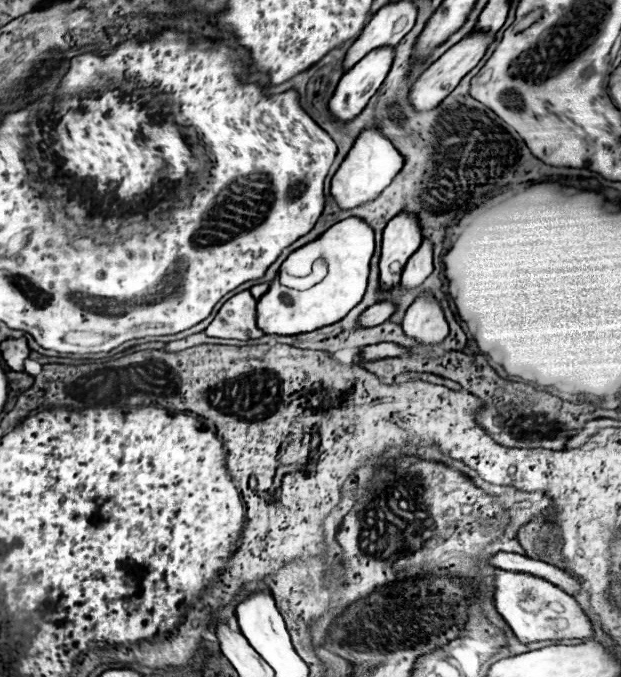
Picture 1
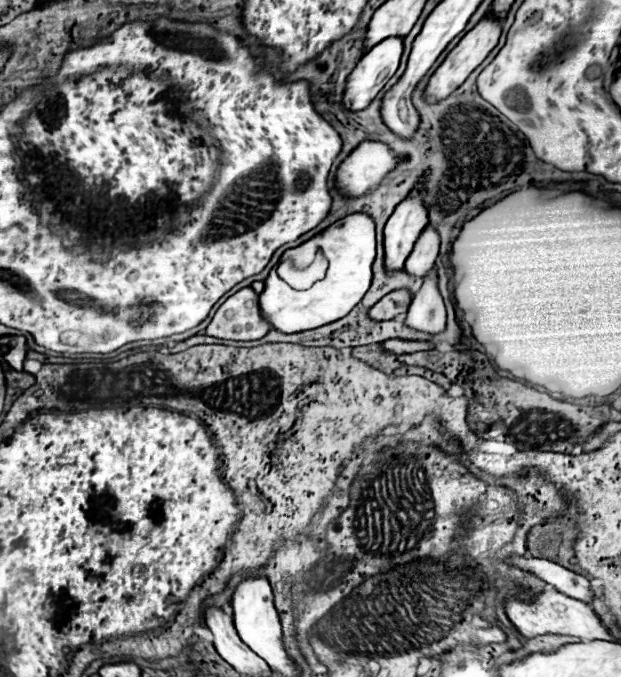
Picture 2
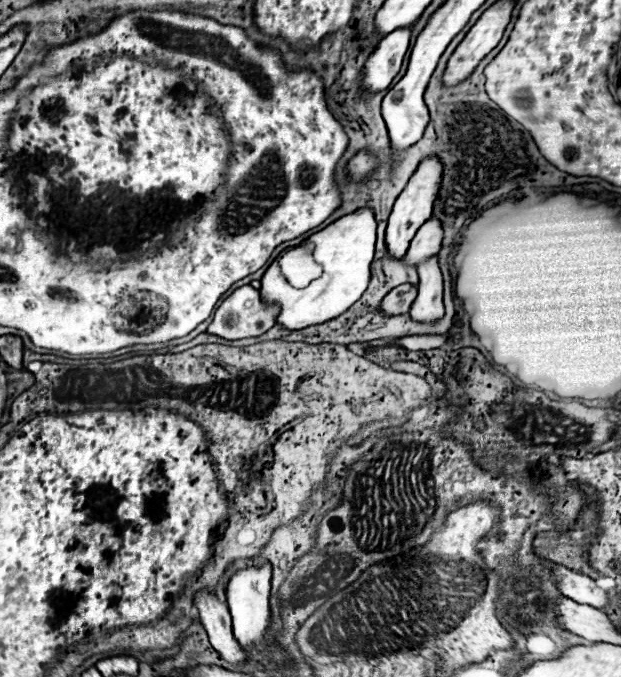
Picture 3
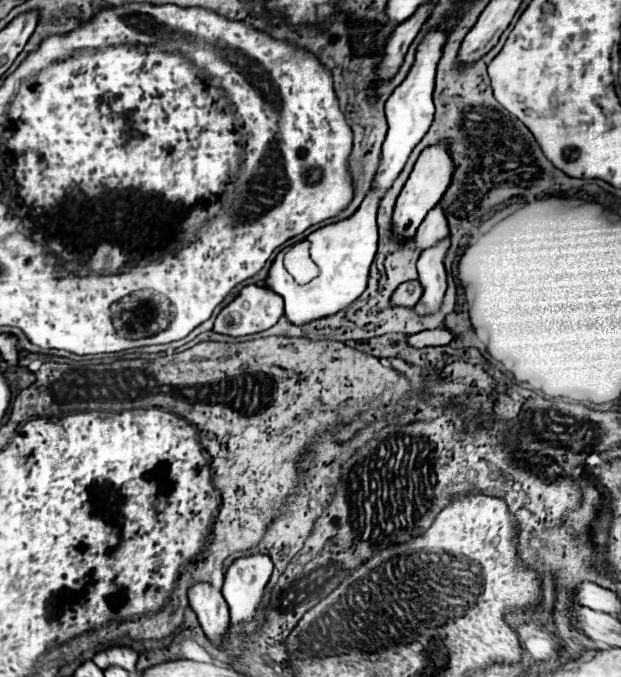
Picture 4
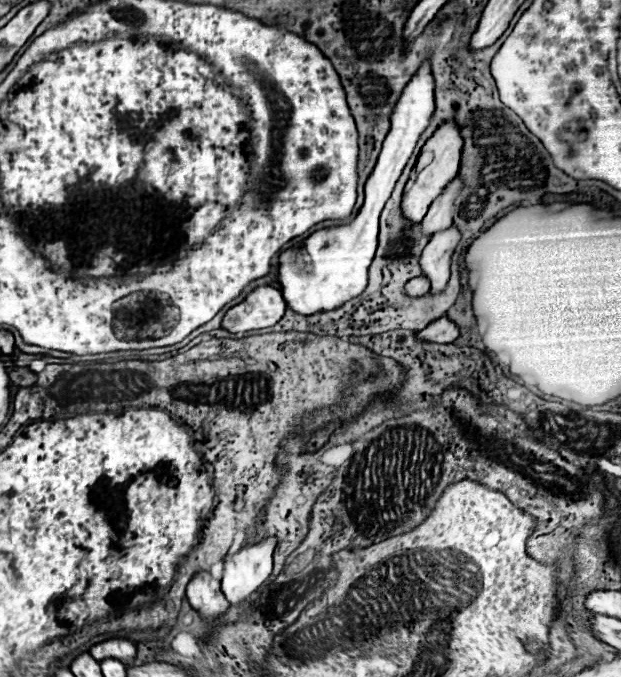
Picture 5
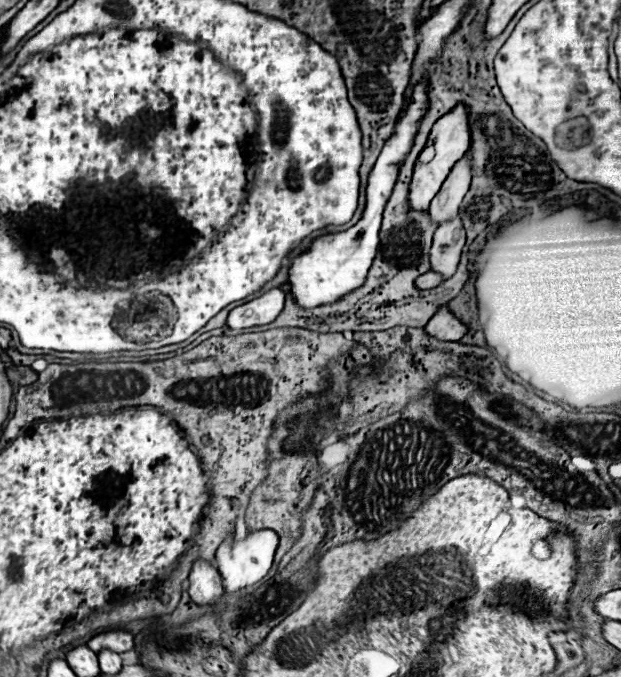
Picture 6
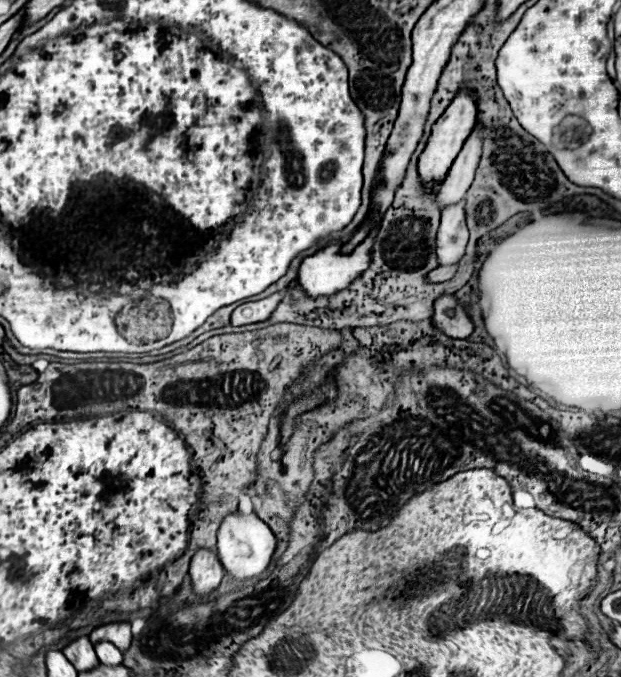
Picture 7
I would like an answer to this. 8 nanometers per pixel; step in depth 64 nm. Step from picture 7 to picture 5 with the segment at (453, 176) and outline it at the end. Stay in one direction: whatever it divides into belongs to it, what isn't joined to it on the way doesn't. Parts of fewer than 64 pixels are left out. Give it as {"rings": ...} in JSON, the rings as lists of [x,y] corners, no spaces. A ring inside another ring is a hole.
{"rings":[[[458,174],[440,194],[440,198],[436,198],[428,210],[428,214],[422,220],[422,230],[428,234],[436,234],[440,230],[446,230],[452,226],[454,222],[454,206],[456,206],[456,198],[462,194],[464,188],[464,178],[462,174]]]}

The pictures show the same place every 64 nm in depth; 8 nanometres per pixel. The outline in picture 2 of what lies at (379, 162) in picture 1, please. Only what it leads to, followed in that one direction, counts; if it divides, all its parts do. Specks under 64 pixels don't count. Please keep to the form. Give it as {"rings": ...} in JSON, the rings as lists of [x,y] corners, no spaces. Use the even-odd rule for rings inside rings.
{"rings":[[[366,140],[340,164],[336,174],[336,188],[342,194],[362,196],[378,186],[394,166],[396,156],[386,144]]]}

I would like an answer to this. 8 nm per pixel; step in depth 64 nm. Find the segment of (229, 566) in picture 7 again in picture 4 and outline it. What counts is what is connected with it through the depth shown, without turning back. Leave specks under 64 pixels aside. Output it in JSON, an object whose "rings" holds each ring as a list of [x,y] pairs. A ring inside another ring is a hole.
{"rings":[[[246,554],[232,562],[224,576],[222,594],[230,606],[234,628],[242,630],[254,618],[270,576],[272,560],[268,554]]]}

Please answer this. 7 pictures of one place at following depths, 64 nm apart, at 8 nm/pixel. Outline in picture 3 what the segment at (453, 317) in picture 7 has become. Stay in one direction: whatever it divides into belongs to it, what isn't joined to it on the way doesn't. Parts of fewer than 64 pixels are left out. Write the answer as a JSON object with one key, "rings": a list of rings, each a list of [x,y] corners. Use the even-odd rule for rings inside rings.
{"rings":[[[422,334],[422,336],[404,336],[398,340],[398,346],[406,350],[432,350],[440,348],[446,344],[448,336],[438,336],[438,334]]]}

